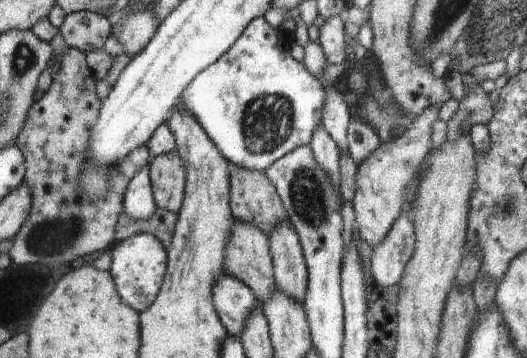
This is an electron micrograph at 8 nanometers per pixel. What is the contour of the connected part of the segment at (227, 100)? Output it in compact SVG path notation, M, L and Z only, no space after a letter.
M264 17L257 18L236 45L220 61L203 70L176 103L176 108L185 108L200 123L231 167L259 172L270 169L293 150L311 145L314 135L321 128L323 100L327 92L307 66L291 56L290 46L294 41L294 36L281 34L279 42L279 30L271 28Z

